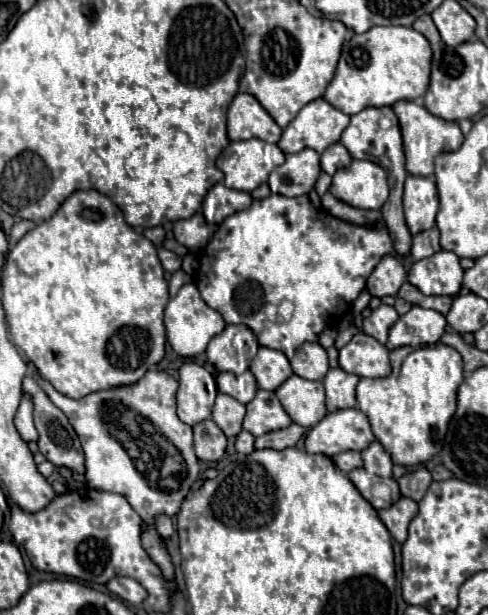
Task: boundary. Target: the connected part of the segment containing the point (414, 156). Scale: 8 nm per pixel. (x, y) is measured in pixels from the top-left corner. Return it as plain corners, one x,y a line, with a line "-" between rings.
399,100
393,104
393,110
401,124
403,134
403,148
405,148
405,168
413,176
433,176
433,160
439,152
455,152
461,148
465,136
457,122
443,120
431,114
425,106
413,100

